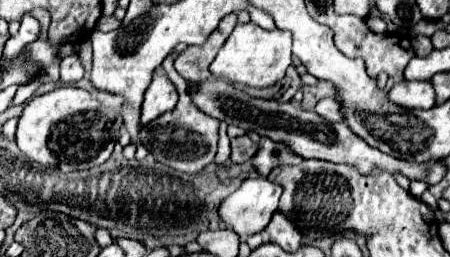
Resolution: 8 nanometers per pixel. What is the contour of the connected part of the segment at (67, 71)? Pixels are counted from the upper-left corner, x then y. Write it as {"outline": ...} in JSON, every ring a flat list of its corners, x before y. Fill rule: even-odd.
{"outline":[[76,54,66,56,62,60,62,64,60,64,60,78,62,78,62,82,66,82,66,84,78,82,82,76,84,76,84,68,82,68,80,58]]}

